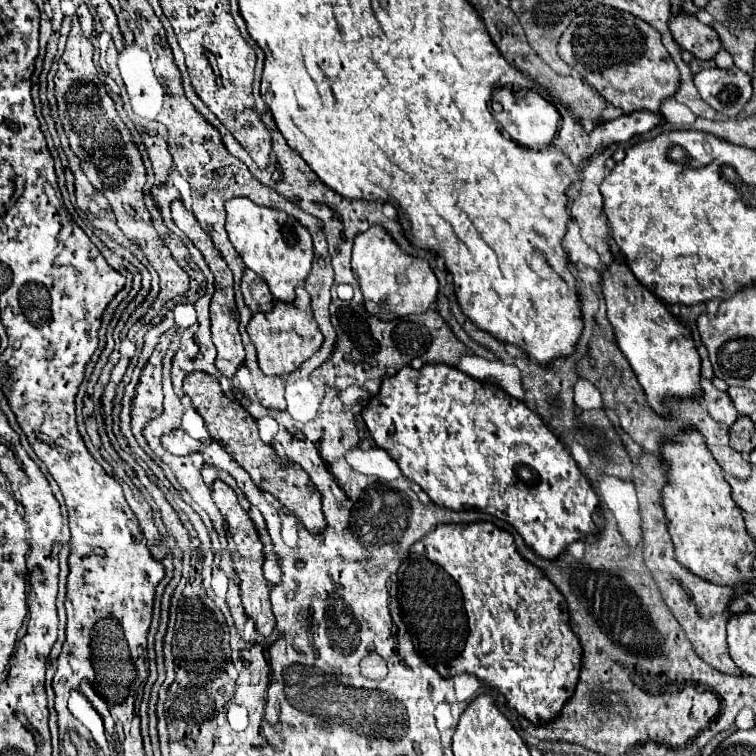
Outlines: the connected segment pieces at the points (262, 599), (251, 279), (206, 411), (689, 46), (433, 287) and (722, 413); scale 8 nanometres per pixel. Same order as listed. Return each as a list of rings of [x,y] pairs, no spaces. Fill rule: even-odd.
[[[220,479],[214,481],[212,485],[212,499],[218,507],[218,511],[222,513],[224,521],[226,521],[226,533],[228,533],[228,551],[232,555],[232,563],[234,563],[234,571],[240,579],[240,597],[242,597],[242,605],[244,605],[244,611],[250,619],[254,619],[256,623],[256,631],[264,637],[268,637],[274,629],[274,615],[272,615],[272,609],[270,609],[270,589],[268,589],[268,583],[264,581],[264,575],[262,575],[262,543],[258,539],[258,533],[256,533],[256,527],[252,523],[252,519],[248,517],[248,513],[240,507],[238,499],[236,499],[236,493]]]
[[[244,269],[244,277],[242,277],[242,295],[244,295],[244,303],[248,305],[248,309],[252,313],[266,313],[272,309],[272,293],[268,291],[268,285],[250,269]]]
[[[190,373],[190,375],[186,375],[184,377],[184,393],[192,399],[194,409],[202,415],[212,439],[216,439],[226,449],[226,453],[242,469],[248,471],[252,481],[262,491],[270,491],[284,507],[288,507],[298,517],[298,521],[310,533],[320,533],[326,527],[322,507],[320,507],[320,493],[312,485],[308,473],[300,465],[296,465],[292,461],[286,461],[286,459],[280,459],[270,445],[262,443],[254,417],[250,413],[246,413],[246,409],[240,403],[230,401],[222,393],[220,383],[218,383],[218,379],[214,375],[208,375],[208,373]]]
[[[680,13],[674,19],[670,19],[668,25],[674,41],[682,49],[690,51],[696,59],[712,59],[722,47],[716,31],[710,25],[700,23],[694,15]]]
[[[372,225],[370,229],[356,235],[352,249],[352,271],[356,273],[356,279],[360,283],[366,311],[380,321],[420,315],[436,301],[438,295],[438,281],[430,265],[422,259],[406,255],[378,225]]]
[[[702,377],[702,391],[704,391],[702,399],[704,399],[704,405],[706,405],[708,413],[710,413],[710,417],[714,421],[730,427],[736,421],[738,411],[734,411],[734,403],[728,399],[728,395],[722,393],[722,391],[718,391],[712,385],[712,381],[708,381],[704,377]]]

